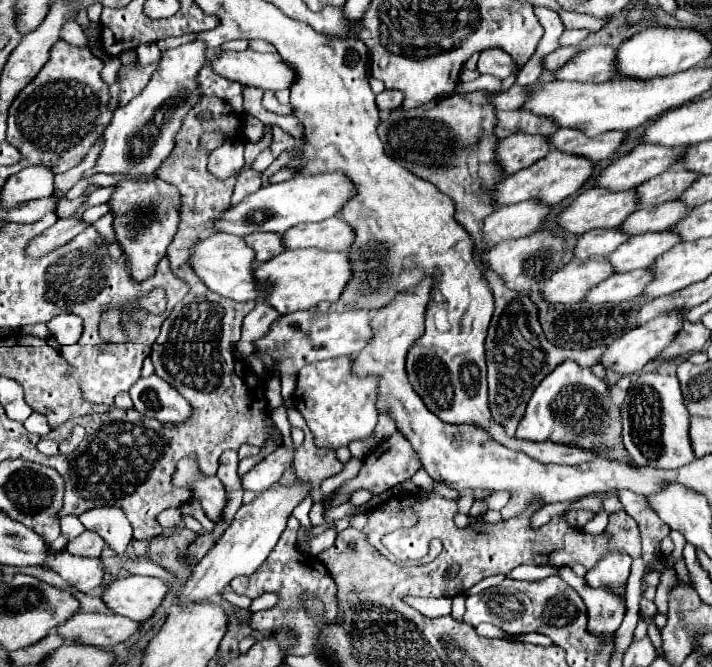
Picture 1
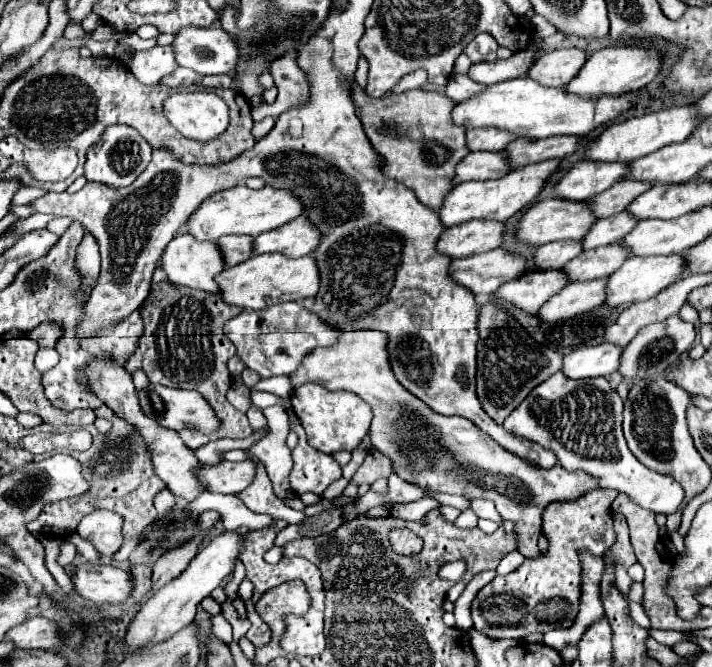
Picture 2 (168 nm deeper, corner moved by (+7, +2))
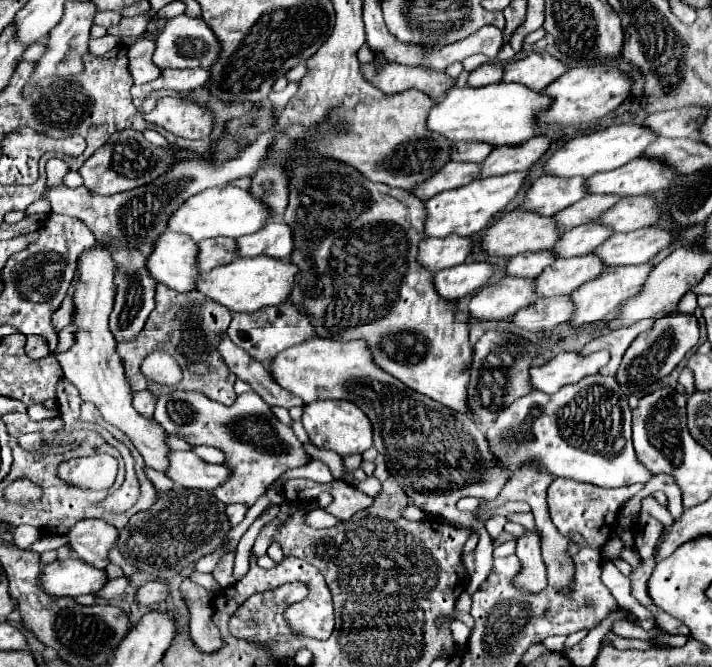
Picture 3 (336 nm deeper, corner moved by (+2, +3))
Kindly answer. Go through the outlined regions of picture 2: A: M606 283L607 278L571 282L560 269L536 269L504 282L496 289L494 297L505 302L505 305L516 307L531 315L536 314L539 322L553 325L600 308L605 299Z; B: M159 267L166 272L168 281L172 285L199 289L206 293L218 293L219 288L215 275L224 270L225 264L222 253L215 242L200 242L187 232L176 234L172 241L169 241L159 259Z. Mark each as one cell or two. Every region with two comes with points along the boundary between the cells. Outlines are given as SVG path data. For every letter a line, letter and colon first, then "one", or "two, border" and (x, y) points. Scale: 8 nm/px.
A: two, border (571, 282), (556, 292), (536, 313)
B: one

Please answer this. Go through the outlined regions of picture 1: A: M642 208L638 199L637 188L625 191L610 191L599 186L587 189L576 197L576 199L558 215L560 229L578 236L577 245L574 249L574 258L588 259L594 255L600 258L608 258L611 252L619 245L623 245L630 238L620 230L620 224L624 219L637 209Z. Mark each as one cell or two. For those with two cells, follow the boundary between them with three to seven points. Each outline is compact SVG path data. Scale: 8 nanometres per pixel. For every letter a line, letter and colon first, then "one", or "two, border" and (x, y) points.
A: two, border (618, 228), (615, 226), (600, 227), (587, 230), (578, 236)

